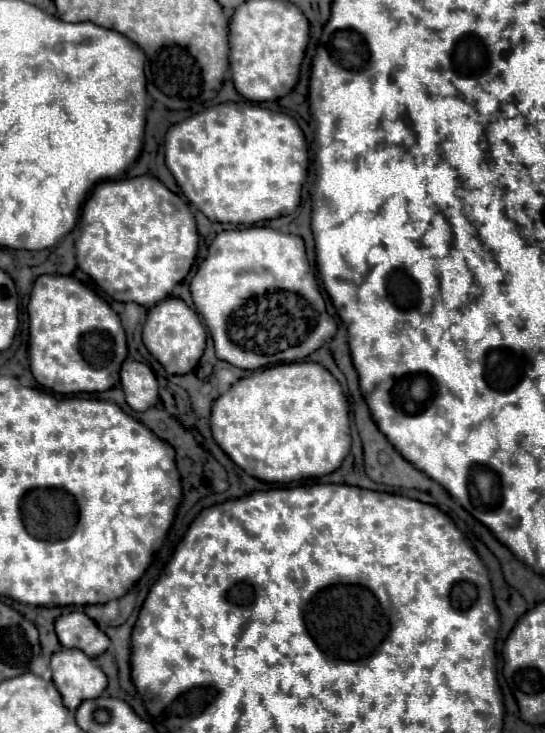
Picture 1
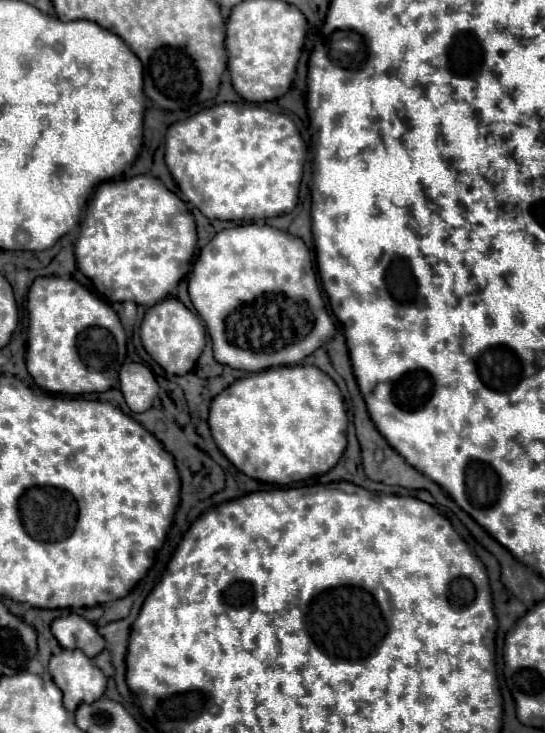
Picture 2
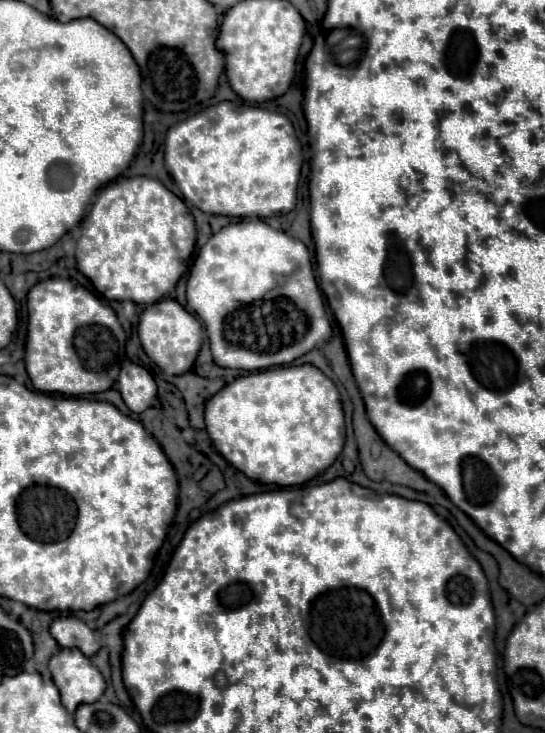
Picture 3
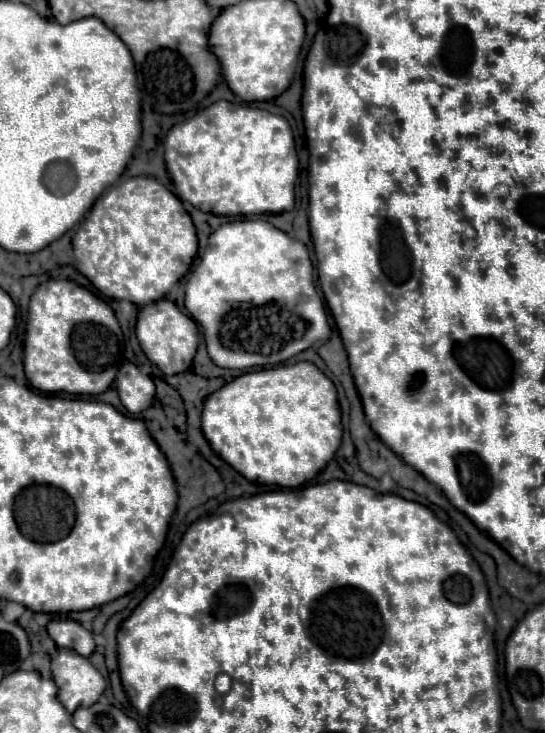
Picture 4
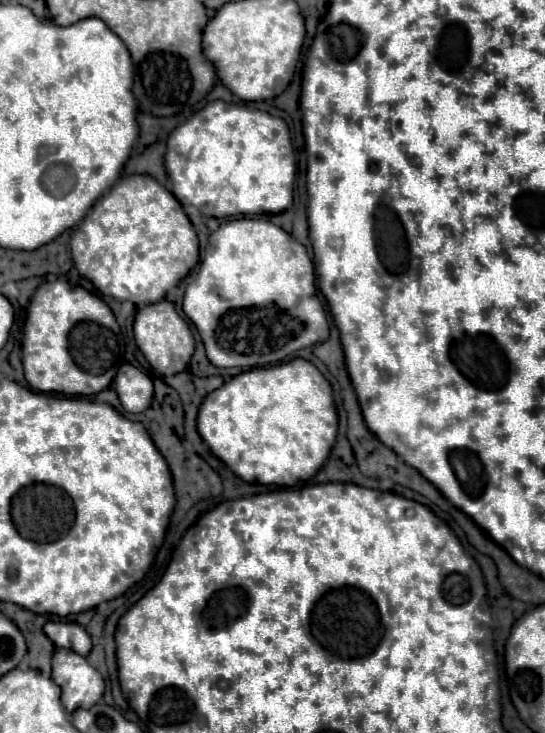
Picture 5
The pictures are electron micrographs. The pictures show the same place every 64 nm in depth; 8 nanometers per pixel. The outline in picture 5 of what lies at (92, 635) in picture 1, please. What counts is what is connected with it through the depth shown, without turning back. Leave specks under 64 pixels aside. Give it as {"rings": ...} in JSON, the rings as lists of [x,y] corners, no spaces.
{"rings":[[[46,622],[44,634],[54,642],[54,646],[80,652],[80,656],[86,656],[92,648],[90,636],[76,622]]]}

